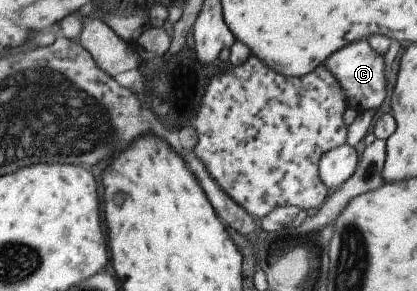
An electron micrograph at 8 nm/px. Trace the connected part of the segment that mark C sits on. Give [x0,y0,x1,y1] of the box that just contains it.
[324,39,386,113]

